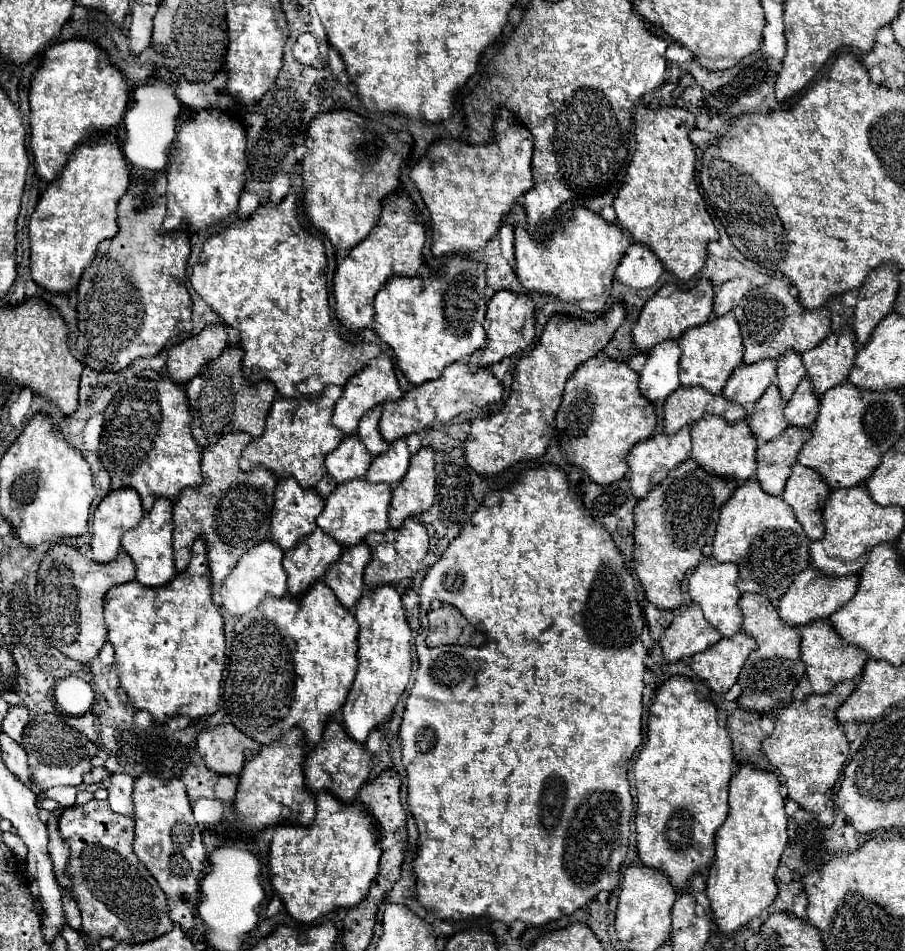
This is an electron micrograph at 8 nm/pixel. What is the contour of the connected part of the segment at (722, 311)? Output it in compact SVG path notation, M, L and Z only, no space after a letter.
M732 279L722 283L714 293L714 317L722 317L730 313L740 303L740 299L748 289L750 283L746 279Z

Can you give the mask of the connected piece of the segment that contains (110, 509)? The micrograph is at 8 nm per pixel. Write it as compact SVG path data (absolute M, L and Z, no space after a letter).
M134 489L112 491L106 495L92 515L92 559L110 563L120 553L122 535L144 517L140 497Z

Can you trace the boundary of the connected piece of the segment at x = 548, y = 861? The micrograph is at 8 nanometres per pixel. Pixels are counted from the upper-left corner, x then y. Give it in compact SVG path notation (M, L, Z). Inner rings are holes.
M538 467L520 473L518 481L508 491L486 495L476 513L466 521L460 535L448 545L440 561L432 565L420 589L420 621L428 623L426 613L430 603L438 599L454 605L470 623L486 633L482 647L426 647L426 629L416 639L418 671L414 687L408 695L400 739L402 739L402 765L408 779L408 807L418 827L418 853L414 859L416 899L436 919L466 921L474 917L490 917L500 923L522 921L526 927L542 927L572 915L576 909L586 907L600 891L612 891L620 881L620 867L626 859L630 837L632 795L626 775L626 765L642 743L642 691L644 691L644 657L646 647L640 641L644 629L642 607L636 601L634 579L626 569L620 551L614 547L610 533L598 525L586 511L582 501L568 487L568 477L558 467ZM550 785L560 785L560 801L564 813L554 813L542 807L542 799Z

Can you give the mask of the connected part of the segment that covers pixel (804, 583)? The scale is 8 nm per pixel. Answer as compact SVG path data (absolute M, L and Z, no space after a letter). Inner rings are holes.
M804 569L794 579L794 585L786 591L786 595L778 601L778 613L784 625L794 629L804 629L808 623L826 621L832 613L836 613L844 603L848 603L858 587L858 577L826 577L816 569Z

